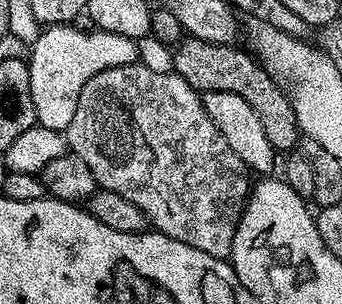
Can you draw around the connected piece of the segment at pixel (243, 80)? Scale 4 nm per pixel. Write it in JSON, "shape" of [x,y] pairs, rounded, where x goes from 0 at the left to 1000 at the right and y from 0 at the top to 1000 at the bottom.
{"shape":[[[541,125],[512,148],[506,227],[518,250],[553,276],[576,303],[594,309],[614,299],[658,299],[696,309],[719,329],[722,345],[754,375],[766,418],[778,428],[778,451],[810,503],[830,507],[880,457],[874,408],[863,388],[863,362],[845,329],[842,306],[813,273],[810,257],[784,237],[781,224],[754,204],[746,181],[719,174],[702,151],[661,145],[617,145],[588,132]]]}

